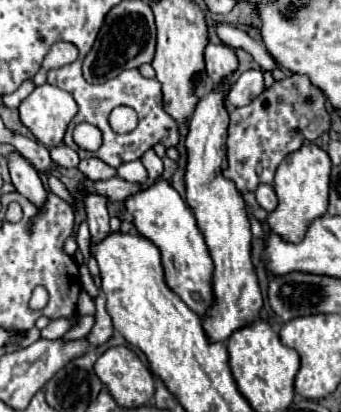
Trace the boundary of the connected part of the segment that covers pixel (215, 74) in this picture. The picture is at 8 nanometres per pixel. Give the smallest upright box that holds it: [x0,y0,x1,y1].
[205,43,237,83]

